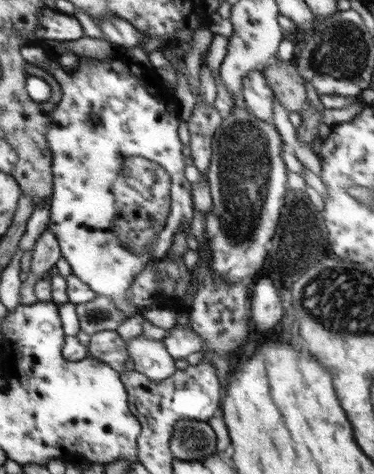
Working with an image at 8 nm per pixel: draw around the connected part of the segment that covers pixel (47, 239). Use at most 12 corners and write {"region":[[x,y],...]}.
{"region":[[46,226],[33,245],[29,273],[40,280],[61,257]]}

